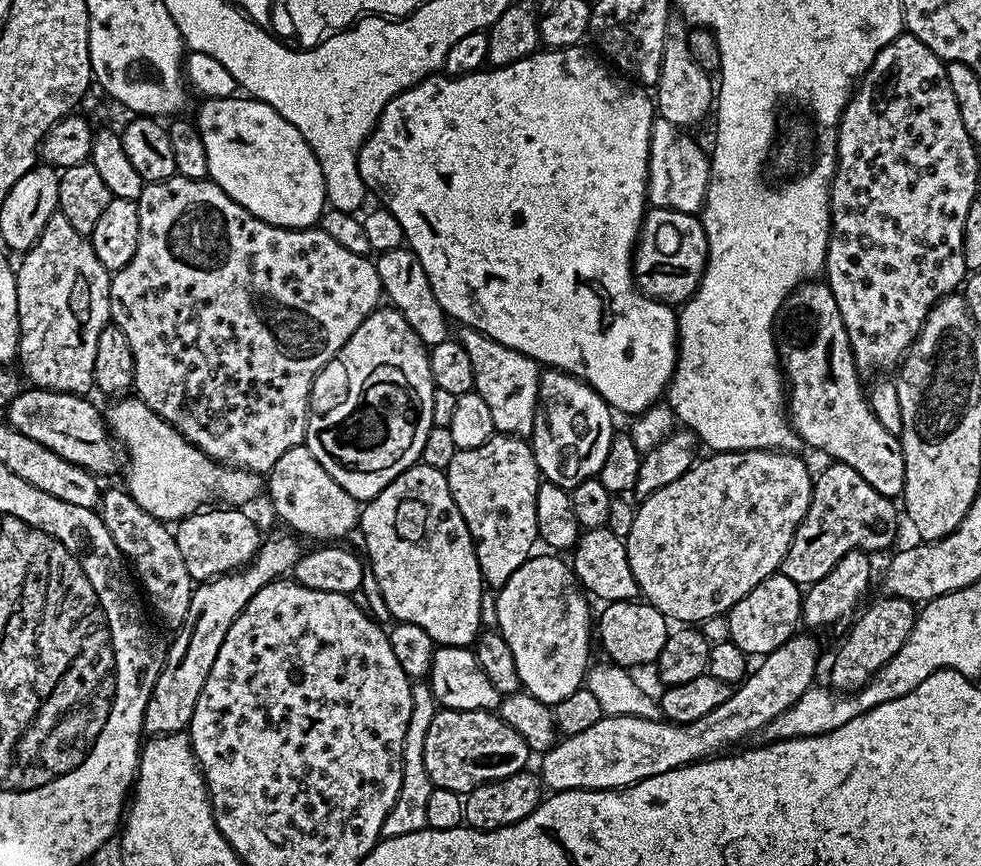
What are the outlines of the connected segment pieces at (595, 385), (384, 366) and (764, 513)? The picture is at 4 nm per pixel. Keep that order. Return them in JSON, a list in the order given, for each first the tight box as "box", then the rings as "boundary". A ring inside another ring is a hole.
[{"box":[356,46,678,414],"boundary":[[[584,46],[575,48],[550,48],[547,50],[538,50],[518,62],[510,62],[501,68],[491,66],[485,67],[479,72],[472,72],[468,76],[449,76],[447,74],[433,74],[427,76],[425,80],[420,80],[414,87],[407,88],[402,94],[398,94],[382,110],[382,114],[376,123],[376,129],[364,139],[364,144],[360,148],[360,155],[356,157],[356,165],[360,171],[360,177],[364,183],[365,189],[380,188],[380,196],[383,207],[398,218],[398,223],[404,231],[404,239],[407,247],[412,249],[412,253],[422,262],[422,270],[426,270],[426,278],[430,278],[430,286],[434,290],[434,298],[442,306],[445,317],[457,320],[457,325],[467,326],[494,338],[494,342],[502,342],[502,346],[510,346],[510,350],[518,350],[526,354],[530,359],[536,361],[541,366],[548,368],[559,368],[562,372],[569,372],[572,376],[577,376],[580,380],[585,380],[592,389],[600,395],[608,404],[608,407],[620,412],[632,412],[639,414],[645,412],[652,404],[657,403],[665,395],[666,389],[672,382],[672,375],[676,373],[676,357],[678,355],[678,316],[674,311],[673,305],[664,304],[660,300],[652,300],[644,295],[636,286],[636,281],[632,275],[632,253],[636,242],[640,238],[640,224],[644,221],[644,214],[649,207],[648,202],[648,143],[650,142],[650,130],[652,121],[657,119],[658,112],[654,107],[654,100],[651,95],[648,96],[643,87],[613,74],[602,63],[599,55],[590,53],[584,49]]]},{"box":[303,306,437,502],"boundary":[[[391,306],[377,307],[350,334],[348,341],[327,364],[312,383],[312,397],[308,403],[308,425],[303,447],[318,458],[323,468],[328,468],[330,459],[337,460],[340,468],[328,468],[330,478],[346,490],[358,502],[372,500],[380,491],[390,486],[400,474],[414,467],[426,443],[426,434],[432,429],[434,394],[437,387],[430,374],[428,348],[414,334],[410,322],[402,318],[398,309]]]},{"box":[626,450,813,626],"boundary":[[[746,450],[745,452],[712,452],[708,457],[697,459],[682,478],[670,482],[670,486],[662,486],[662,490],[654,490],[654,494],[643,497],[639,501],[640,509],[632,516],[632,525],[626,531],[626,554],[630,562],[630,570],[634,570],[636,587],[639,595],[649,604],[653,604],[661,614],[672,622],[683,622],[688,626],[696,626],[705,620],[715,616],[723,616],[731,610],[737,602],[758,582],[762,582],[767,576],[773,575],[779,569],[782,558],[792,541],[792,535],[797,526],[802,522],[806,510],[810,506],[813,473],[808,473],[806,465],[800,461],[799,455],[779,450]]]}]

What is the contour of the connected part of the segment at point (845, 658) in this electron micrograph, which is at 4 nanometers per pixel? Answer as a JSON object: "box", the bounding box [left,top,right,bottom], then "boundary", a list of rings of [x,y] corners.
{"box":[827,596,918,694],"boundary":[[[884,596],[879,599],[851,621],[852,629],[832,660],[827,683],[837,692],[845,694],[859,692],[879,668],[886,666],[886,662],[890,662],[890,658],[894,658],[898,650],[902,650],[906,638],[910,638],[918,615],[917,605],[911,600],[903,600],[897,596]]]}

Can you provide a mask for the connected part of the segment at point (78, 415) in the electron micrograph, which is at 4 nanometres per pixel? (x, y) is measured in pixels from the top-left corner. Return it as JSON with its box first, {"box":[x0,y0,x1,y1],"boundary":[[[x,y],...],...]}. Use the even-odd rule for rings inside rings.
{"box":[6,386,118,478],"boundary":[[[28,386],[18,393],[14,402],[10,402],[6,422],[18,430],[18,434],[26,434],[26,438],[42,442],[46,450],[54,450],[54,454],[66,458],[66,462],[74,462],[97,477],[104,478],[107,472],[116,468],[118,448],[105,417],[84,396]]]}

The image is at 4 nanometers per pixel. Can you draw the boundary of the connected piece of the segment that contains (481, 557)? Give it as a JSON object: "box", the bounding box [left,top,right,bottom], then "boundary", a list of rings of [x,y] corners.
{"box":[446,434,542,590],"boundary":[[[494,434],[482,446],[456,451],[446,473],[450,494],[469,527],[483,583],[498,590],[538,544],[534,506],[542,477],[532,445],[524,438]]]}

